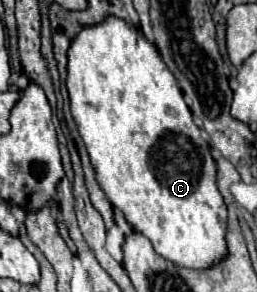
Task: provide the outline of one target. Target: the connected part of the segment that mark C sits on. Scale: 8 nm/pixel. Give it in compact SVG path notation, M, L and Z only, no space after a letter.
M115 16L85 28L69 48L67 90L71 116L91 156L95 178L109 202L123 212L133 230L145 234L153 250L179 268L205 270L221 262L227 250L227 206L217 190L217 164L183 100L177 80L147 38Z

